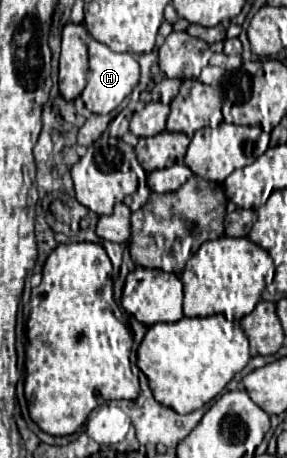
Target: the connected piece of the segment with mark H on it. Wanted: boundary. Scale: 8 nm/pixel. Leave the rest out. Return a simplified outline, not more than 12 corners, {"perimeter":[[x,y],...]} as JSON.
{"perimeter":[[89,43],[91,113],[111,113],[139,83],[135,55]]}

